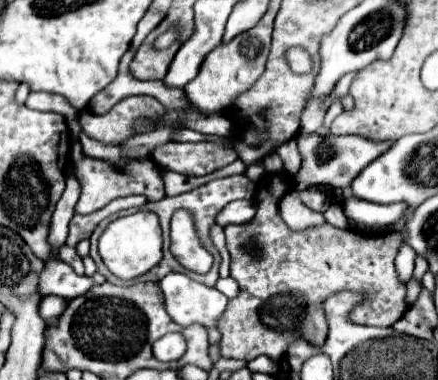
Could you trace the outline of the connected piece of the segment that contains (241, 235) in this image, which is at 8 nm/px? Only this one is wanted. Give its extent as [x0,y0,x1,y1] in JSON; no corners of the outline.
[217,175,407,361]

